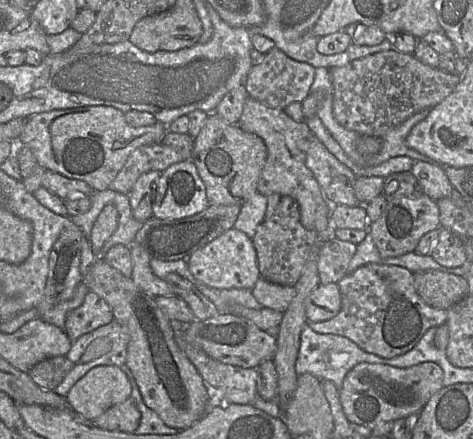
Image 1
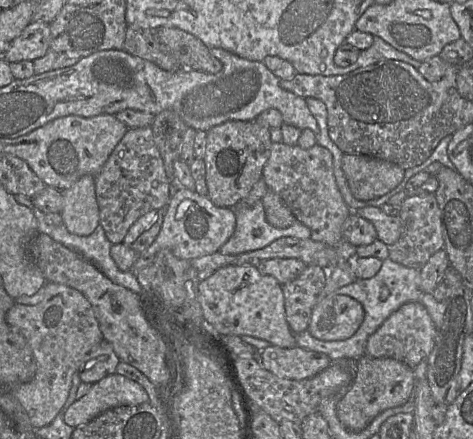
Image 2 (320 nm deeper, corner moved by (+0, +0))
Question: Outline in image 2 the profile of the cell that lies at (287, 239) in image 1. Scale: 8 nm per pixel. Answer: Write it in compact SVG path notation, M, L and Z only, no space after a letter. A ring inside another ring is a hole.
M307 265L297 278L282 285L286 320L294 334L308 329L313 307L319 302L326 278L327 269Z

